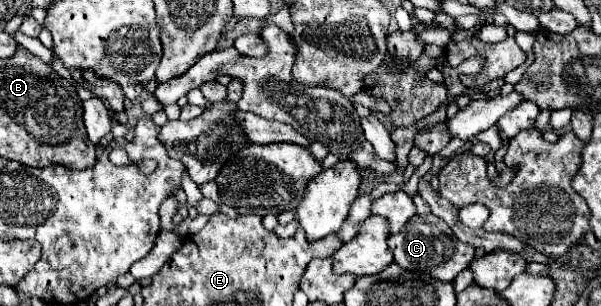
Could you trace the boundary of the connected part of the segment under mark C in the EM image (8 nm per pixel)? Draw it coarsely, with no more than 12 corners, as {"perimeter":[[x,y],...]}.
{"perimeter":[[415,216],[389,236],[395,262],[443,282],[475,248],[437,216]]}

